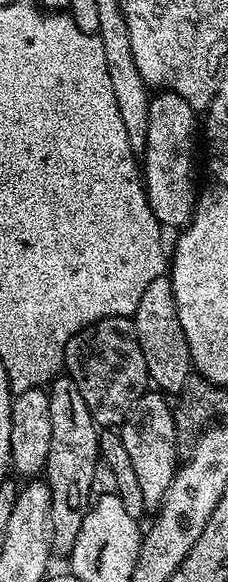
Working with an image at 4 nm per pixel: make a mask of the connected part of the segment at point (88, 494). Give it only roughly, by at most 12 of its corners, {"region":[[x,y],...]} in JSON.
{"region":[[54,378],[50,546],[71,555],[93,497],[100,436],[78,384]]}

